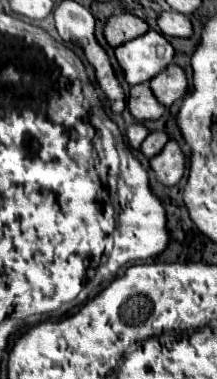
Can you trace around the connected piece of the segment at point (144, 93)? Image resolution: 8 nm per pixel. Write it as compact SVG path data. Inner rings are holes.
M148 83L134 85L130 87L130 97L128 97L128 109L138 121L146 119L158 119L164 115L166 107L154 97L152 89Z

